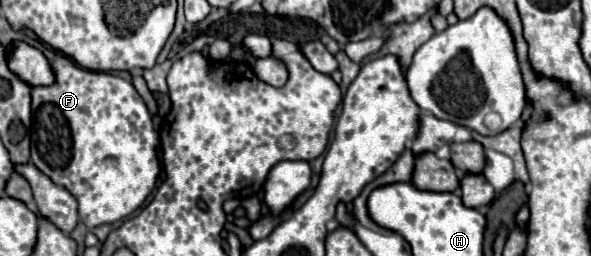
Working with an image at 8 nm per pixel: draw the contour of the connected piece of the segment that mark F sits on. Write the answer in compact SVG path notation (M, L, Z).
M62 53L56 55L50 67L56 81L48 87L32 87L32 165L76 197L80 221L88 229L114 223L146 201L160 173L156 153L160 137L154 131L148 107L134 85L122 77L82 69Z

